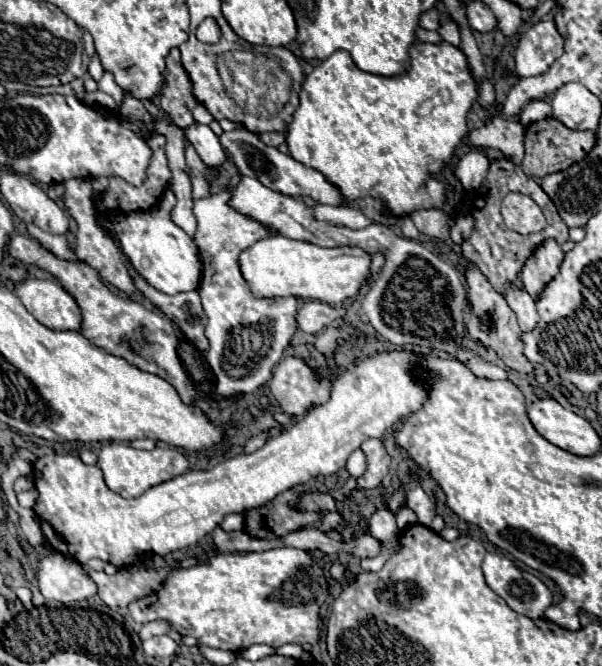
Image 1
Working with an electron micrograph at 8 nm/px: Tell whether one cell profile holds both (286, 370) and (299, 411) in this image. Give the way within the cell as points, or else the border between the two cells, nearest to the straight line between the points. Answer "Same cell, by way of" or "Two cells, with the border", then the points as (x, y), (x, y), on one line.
Same cell, by way of (280, 391)

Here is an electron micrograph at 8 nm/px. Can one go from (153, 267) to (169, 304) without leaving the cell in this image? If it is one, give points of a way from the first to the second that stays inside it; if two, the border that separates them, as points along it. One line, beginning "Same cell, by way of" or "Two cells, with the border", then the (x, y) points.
Two cells, with the border (128, 262), (151, 287), (158, 289), (161, 293), (176, 295), (177, 293), (198, 290)

